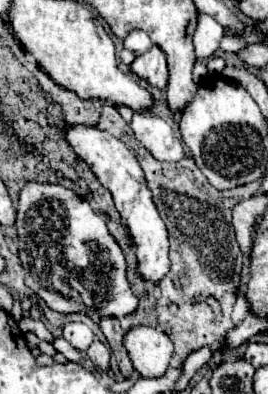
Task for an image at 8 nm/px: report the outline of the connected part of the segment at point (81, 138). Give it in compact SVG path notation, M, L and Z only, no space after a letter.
M68 127L64 131L64 137L68 137L68 143L72 145L74 153L80 155L90 169L94 171L94 175L98 177L98 181L112 193L116 209L134 241L136 247L136 257L138 257L138 273L144 279L150 281L160 281L160 277L164 277L170 269L170 259L168 259L168 231L166 225L152 201L152 191L144 179L144 171L136 159L136 155L116 137L112 137L106 131L100 131L96 127Z

